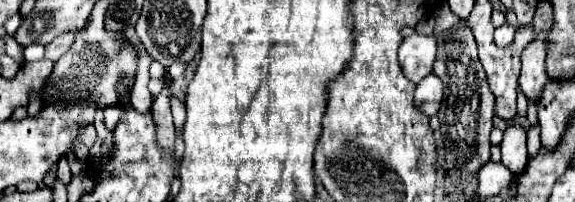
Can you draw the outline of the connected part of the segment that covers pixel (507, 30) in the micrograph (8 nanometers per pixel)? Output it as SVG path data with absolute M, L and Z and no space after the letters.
M505 23L501 27L495 29L495 45L497 47L509 47L513 43L513 35L515 35L515 27Z

